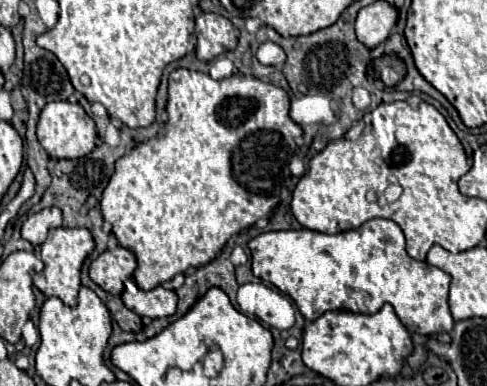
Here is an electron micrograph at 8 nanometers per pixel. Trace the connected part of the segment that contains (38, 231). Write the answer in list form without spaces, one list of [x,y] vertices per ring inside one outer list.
[[[45,208],[25,220],[25,224],[21,228],[21,236],[37,248],[47,238],[47,232],[51,228],[59,228],[59,226],[61,226],[61,210],[59,208]]]

